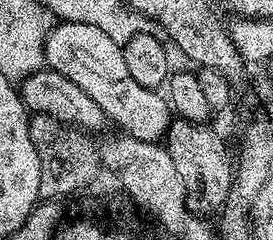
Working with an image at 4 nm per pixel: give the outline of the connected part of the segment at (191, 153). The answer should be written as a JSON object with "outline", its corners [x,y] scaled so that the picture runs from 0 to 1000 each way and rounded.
{"outline":[[[634,496],[619,513],[612,617],[641,700],[656,713],[656,746],[670,746],[678,842],[700,883],[725,896],[791,892],[821,854],[853,763],[857,692],[846,675],[846,621],[769,525],[714,504]]]}

